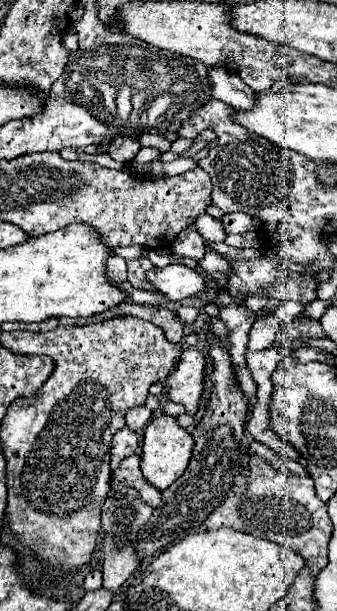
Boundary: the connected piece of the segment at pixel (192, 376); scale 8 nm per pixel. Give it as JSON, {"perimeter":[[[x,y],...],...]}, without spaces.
{"perimeter":[[[186,348],[166,382],[168,400],[182,404],[190,416],[196,414],[198,400],[204,390],[204,366],[204,354],[196,348]]]}

